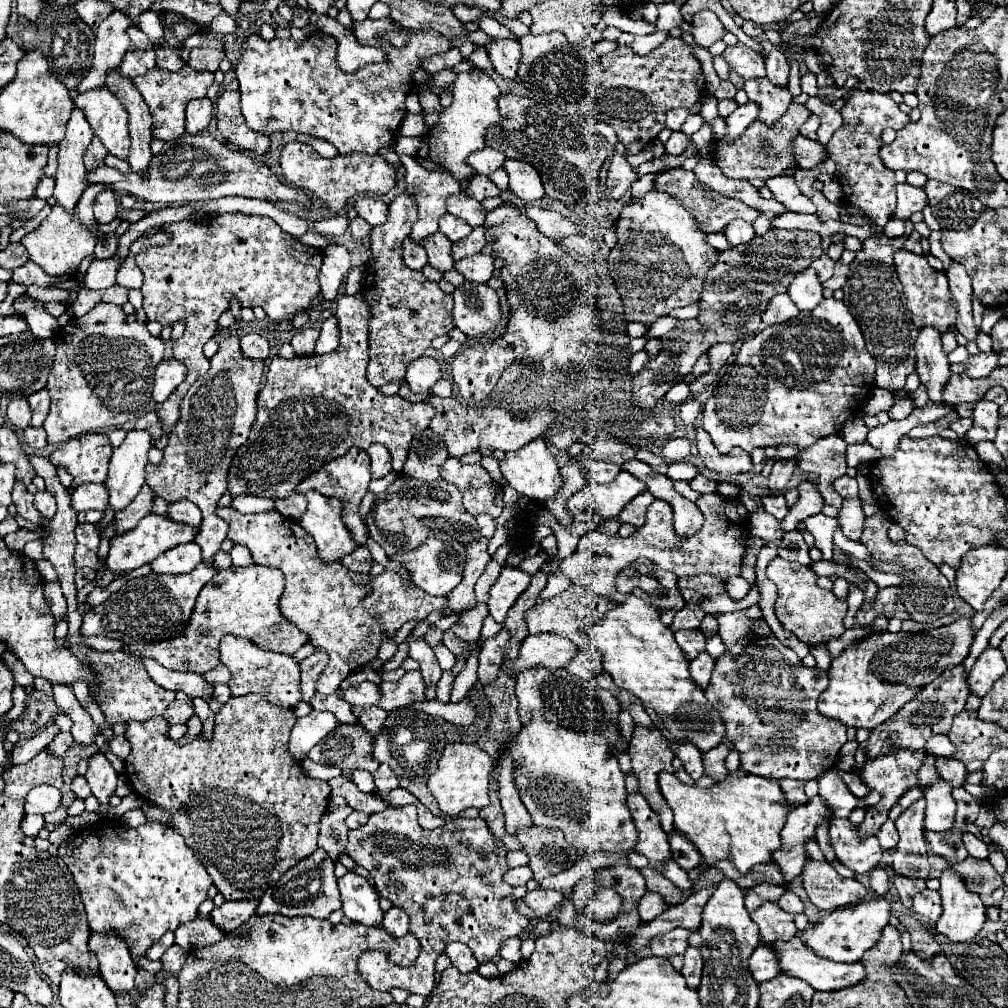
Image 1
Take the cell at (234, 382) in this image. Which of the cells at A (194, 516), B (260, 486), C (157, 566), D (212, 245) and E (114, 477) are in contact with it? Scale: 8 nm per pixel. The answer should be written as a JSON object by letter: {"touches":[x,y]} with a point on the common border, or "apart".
{"A":{"touches":[195,504]},"B":{"touches":[244,442]},"C":{"touches":[200,549]},"D":{"touches":[186,392]},"E":{"touches":[144,473]}}

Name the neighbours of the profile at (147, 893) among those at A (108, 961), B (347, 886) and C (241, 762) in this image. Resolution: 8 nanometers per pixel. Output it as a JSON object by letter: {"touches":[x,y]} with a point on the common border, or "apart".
{"A":{"touches":[118,937]},"B":"apart","C":{"touches":[193,852]}}

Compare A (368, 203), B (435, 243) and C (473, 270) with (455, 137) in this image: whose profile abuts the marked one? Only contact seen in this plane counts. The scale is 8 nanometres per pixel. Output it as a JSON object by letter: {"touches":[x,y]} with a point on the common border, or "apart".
{"A":"apart","B":"apart","C":"apart"}

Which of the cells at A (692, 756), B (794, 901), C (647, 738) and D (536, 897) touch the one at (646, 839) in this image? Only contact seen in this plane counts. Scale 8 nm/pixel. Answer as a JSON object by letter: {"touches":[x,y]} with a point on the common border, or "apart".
{"A":"apart","B":"apart","C":{"touches":[653,812]},"D":"apart"}

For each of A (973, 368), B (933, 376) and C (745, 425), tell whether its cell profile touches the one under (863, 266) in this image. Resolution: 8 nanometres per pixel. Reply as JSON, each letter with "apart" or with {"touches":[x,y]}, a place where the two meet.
{"A":"apart","B":{"touches":[914,350]},"C":{"touches":[863,338]}}

